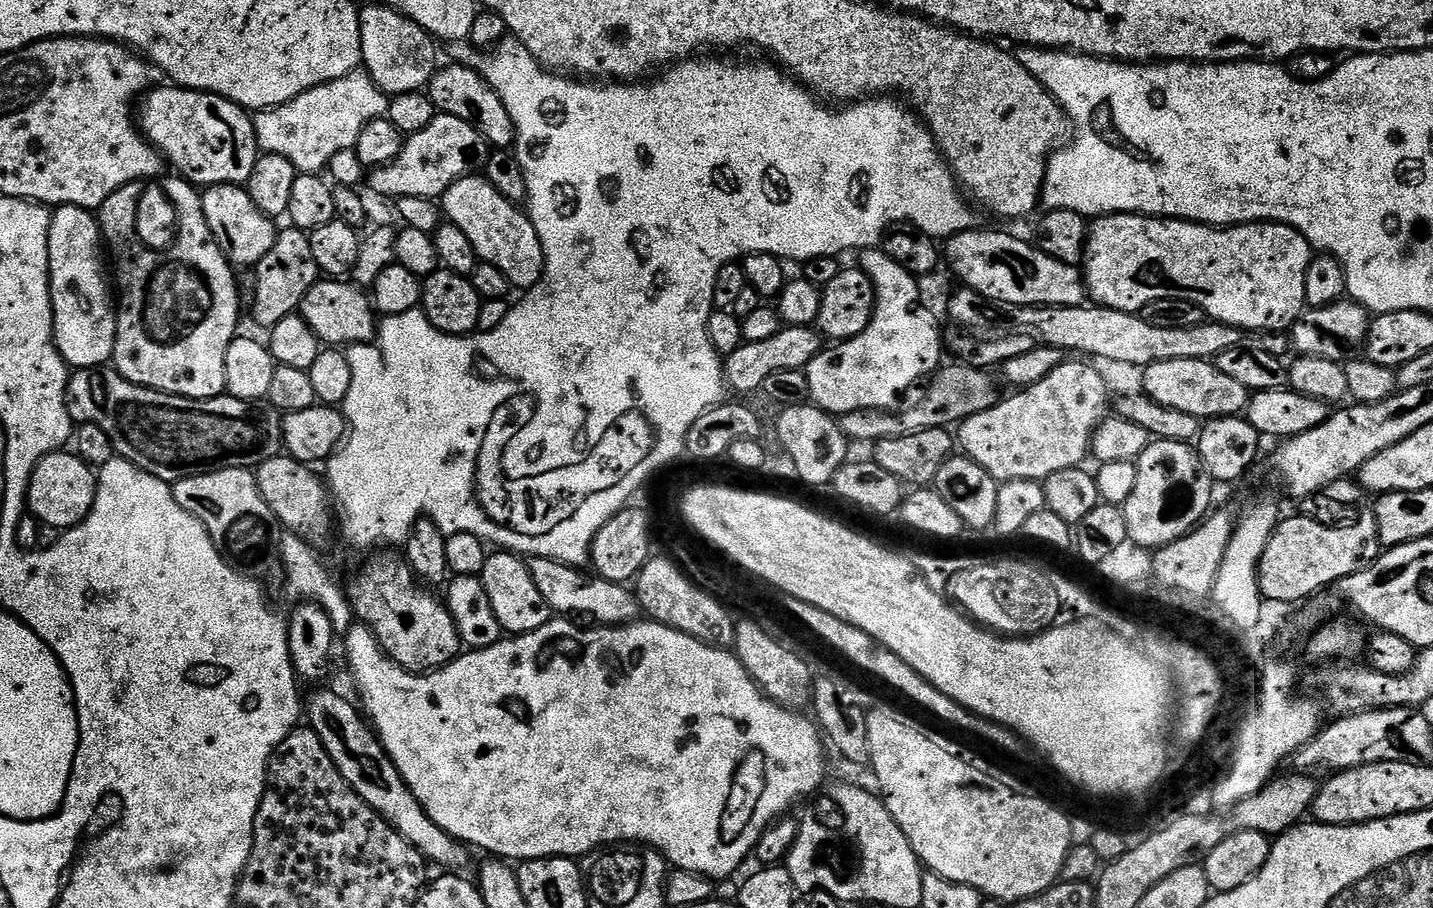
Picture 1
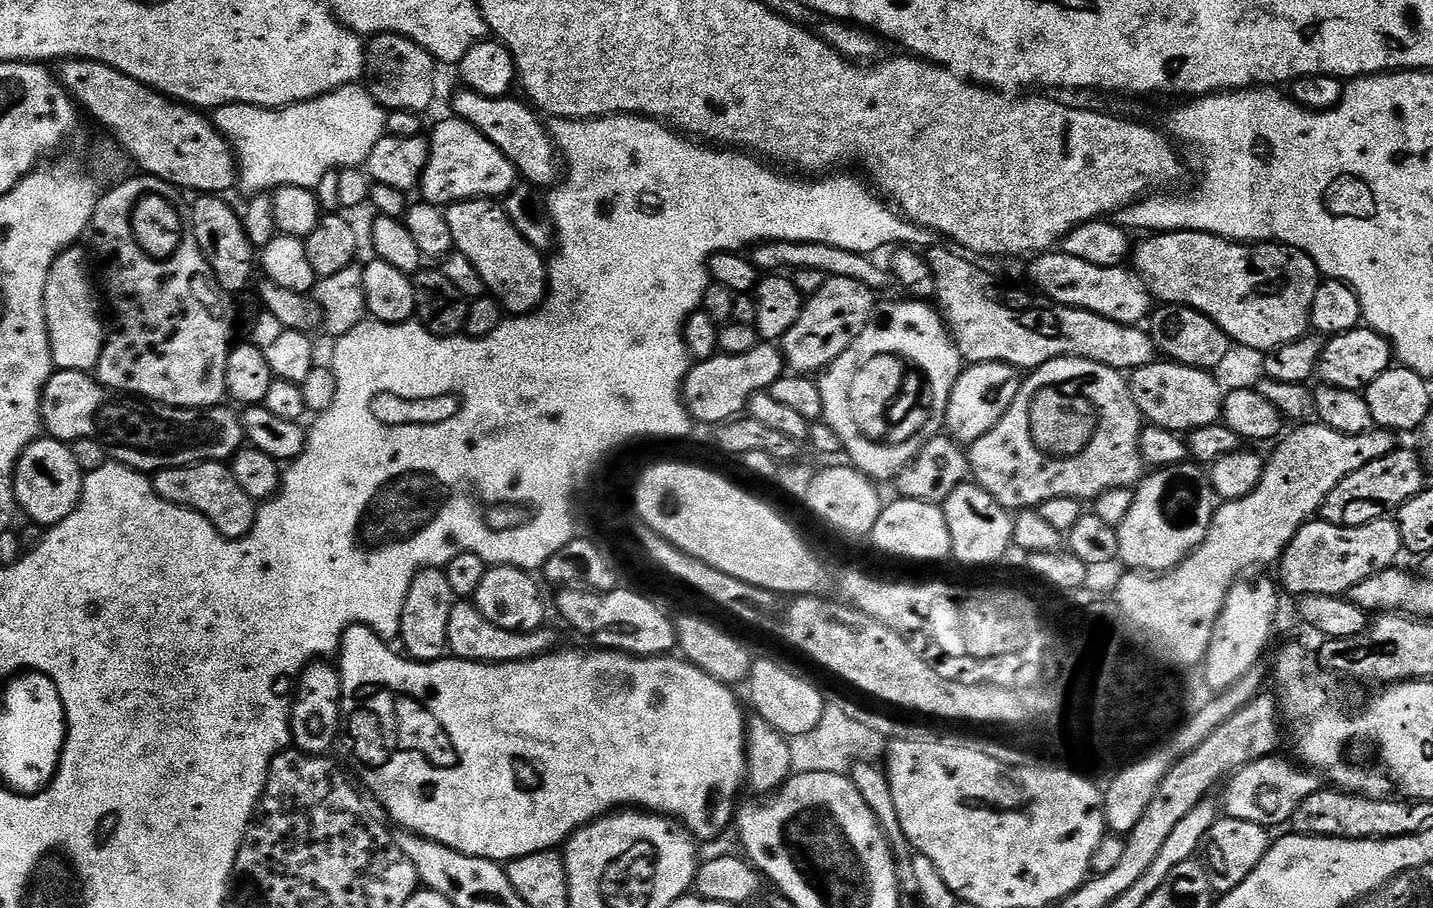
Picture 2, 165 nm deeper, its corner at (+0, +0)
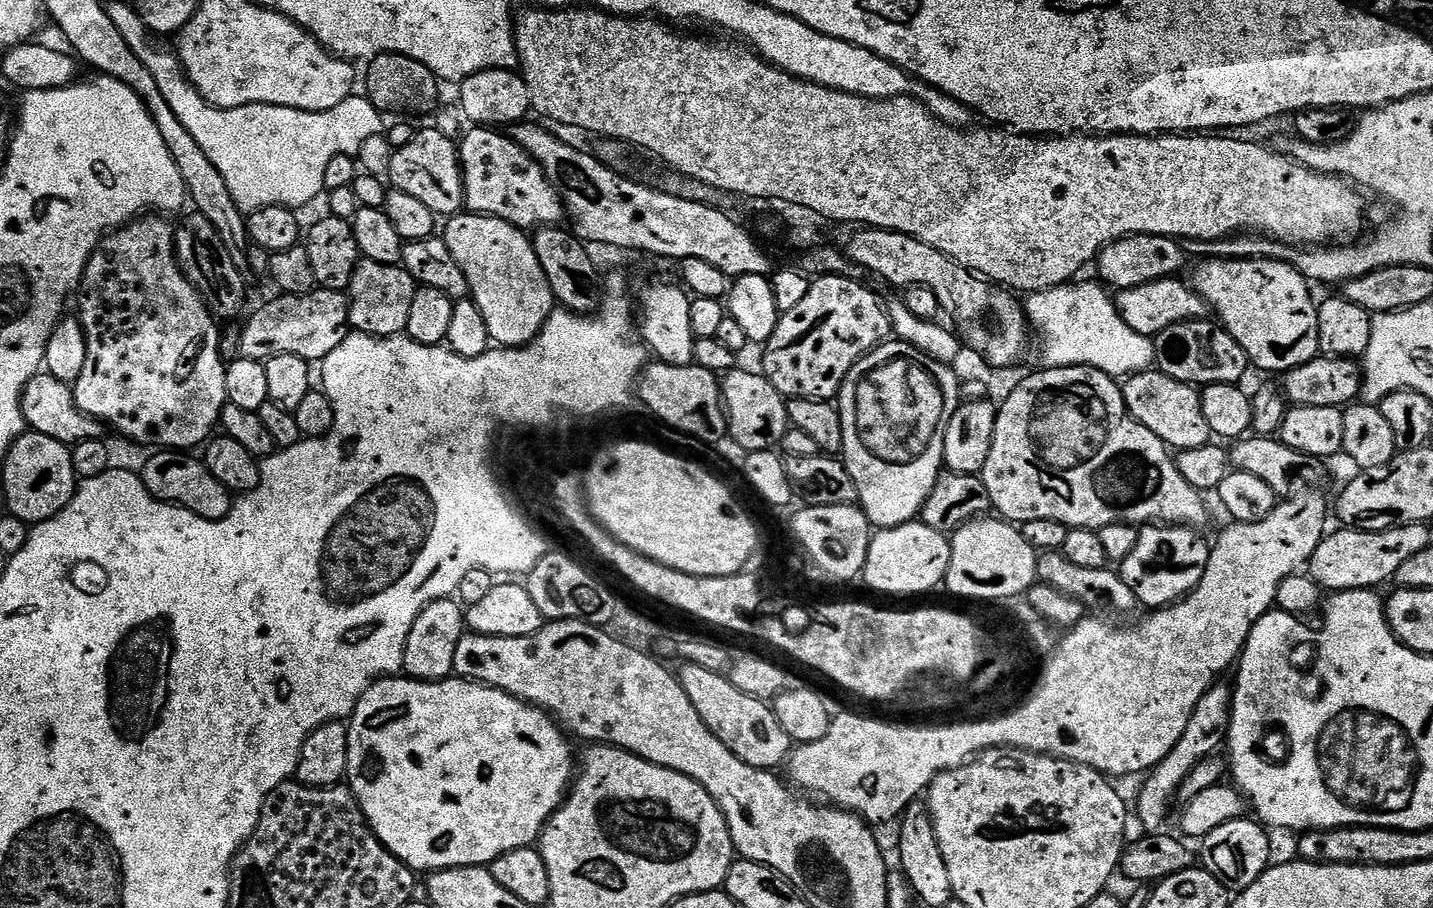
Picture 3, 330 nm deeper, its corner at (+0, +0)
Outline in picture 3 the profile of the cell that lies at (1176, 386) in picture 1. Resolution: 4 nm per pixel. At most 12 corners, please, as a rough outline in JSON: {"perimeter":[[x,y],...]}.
{"perimeter":[[1159,370],[1123,381],[1128,413],[1172,450],[1213,439],[1200,392]]}

